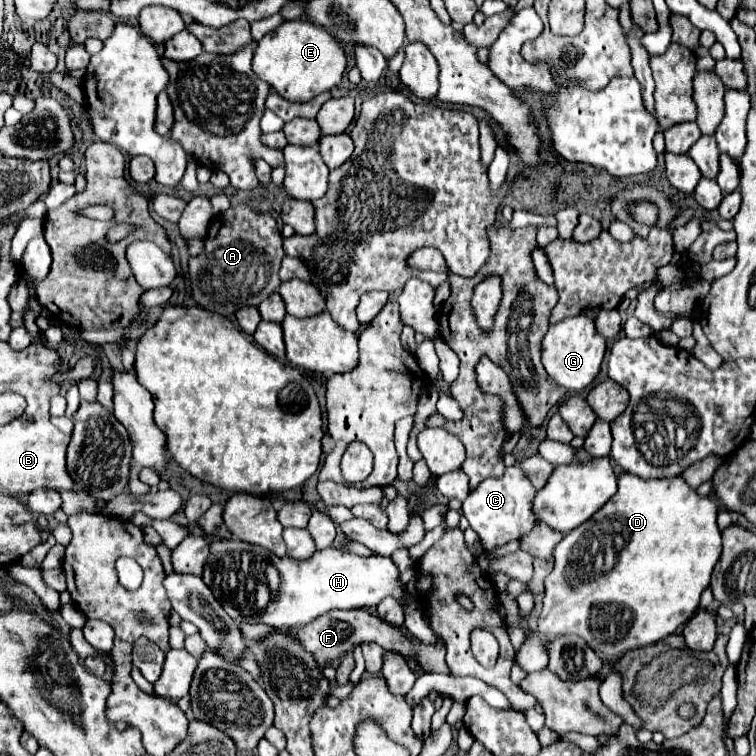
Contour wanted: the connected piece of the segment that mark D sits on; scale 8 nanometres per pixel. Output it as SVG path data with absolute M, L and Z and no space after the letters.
M621 472L619 474L619 490L617 494L607 502L607 506L603 506L595 516L591 516L591 520L583 522L581 526L577 526L575 530L571 530L555 548L555 568L553 572L547 576L545 580L545 600L543 600L543 612L538 618L536 630L533 630L523 646L515 652L515 664L523 670L523 672L537 672L547 668L549 662L549 654L547 654L547 642L549 642L548 630L553 632L553 636L563 636L563 634L577 634L581 638L587 640L587 644L601 656L601 658L615 658L621 656L629 650L635 648L643 648L649 644L655 644L663 638L667 638L669 634L673 634L681 624L685 624L697 610L699 606L699 598L701 592L709 586L709 578L711 572L715 568L715 564L721 558L721 530L717 526L717 512L719 512L719 504L715 502L715 498L711 496L699 496L691 486L687 486L687 482L679 476L673 478L663 478L663 480L643 480L643 478L635 478L635 474L627 474Z

